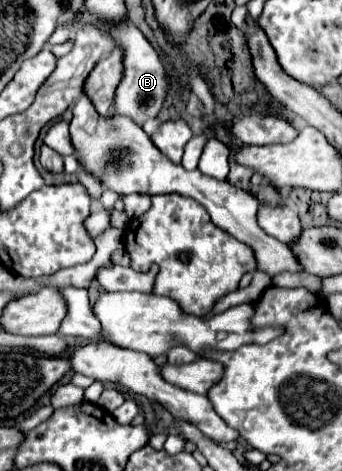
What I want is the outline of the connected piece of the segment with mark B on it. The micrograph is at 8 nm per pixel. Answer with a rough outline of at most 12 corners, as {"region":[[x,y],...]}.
{"region":[[124,21],[114,113],[136,125],[158,117],[170,83],[158,51]]}

